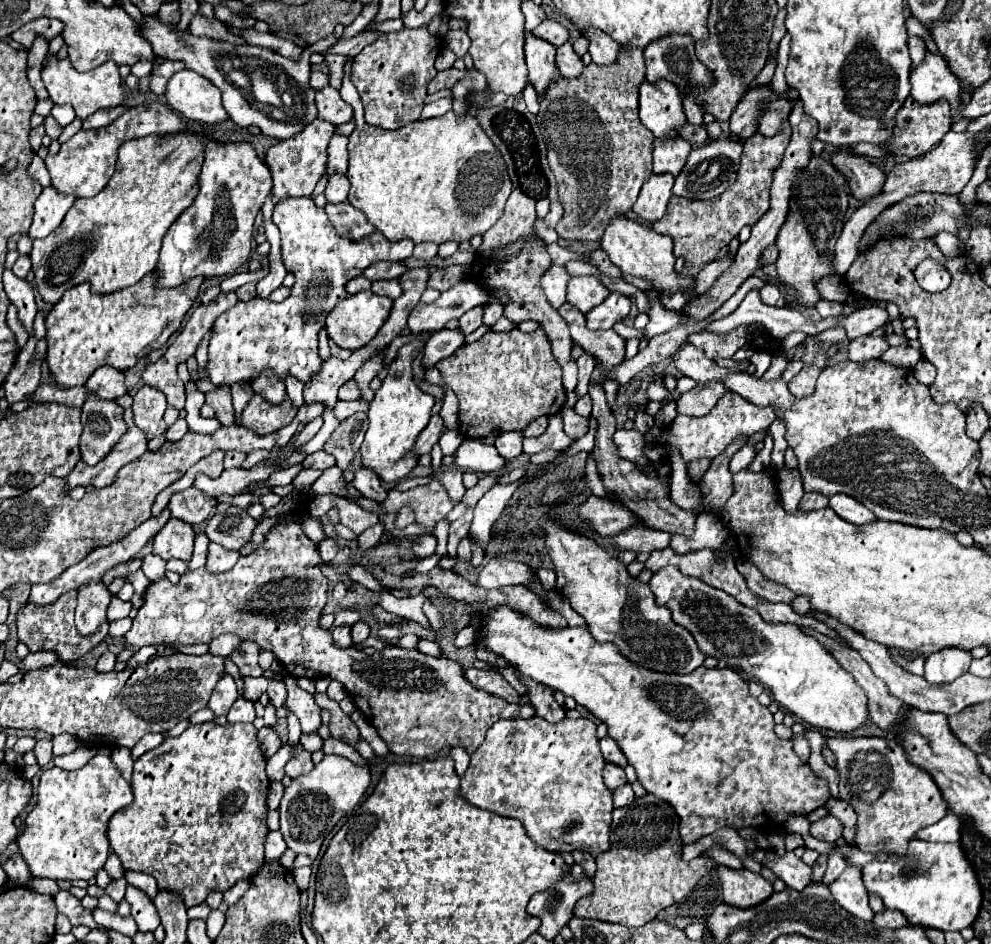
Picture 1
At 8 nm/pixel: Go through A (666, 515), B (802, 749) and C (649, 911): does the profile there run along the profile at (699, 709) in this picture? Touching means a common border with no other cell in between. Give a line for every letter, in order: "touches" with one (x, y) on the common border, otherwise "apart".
A: apart
B: touches (796, 753)
C: touches (674, 813)

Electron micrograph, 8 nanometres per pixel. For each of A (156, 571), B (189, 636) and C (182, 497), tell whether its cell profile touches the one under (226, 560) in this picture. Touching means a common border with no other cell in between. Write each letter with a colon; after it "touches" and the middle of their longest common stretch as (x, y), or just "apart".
A: apart
B: touches (221, 571)
C: apart

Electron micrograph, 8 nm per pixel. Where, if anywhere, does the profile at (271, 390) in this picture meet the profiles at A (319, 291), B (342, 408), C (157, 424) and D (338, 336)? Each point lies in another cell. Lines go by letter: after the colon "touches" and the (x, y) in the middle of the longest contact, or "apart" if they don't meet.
A: touches (268, 368)
B: apart
C: apart
D: apart

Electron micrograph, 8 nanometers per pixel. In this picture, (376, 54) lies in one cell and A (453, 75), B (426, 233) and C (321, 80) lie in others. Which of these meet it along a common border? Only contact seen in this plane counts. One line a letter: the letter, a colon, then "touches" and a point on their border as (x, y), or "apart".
A: touches (429, 81)
B: touches (364, 107)
C: apart

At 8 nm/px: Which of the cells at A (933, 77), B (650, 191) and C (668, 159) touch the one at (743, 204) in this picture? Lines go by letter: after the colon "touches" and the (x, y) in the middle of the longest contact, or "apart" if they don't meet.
A: apart
B: touches (664, 212)
C: apart

